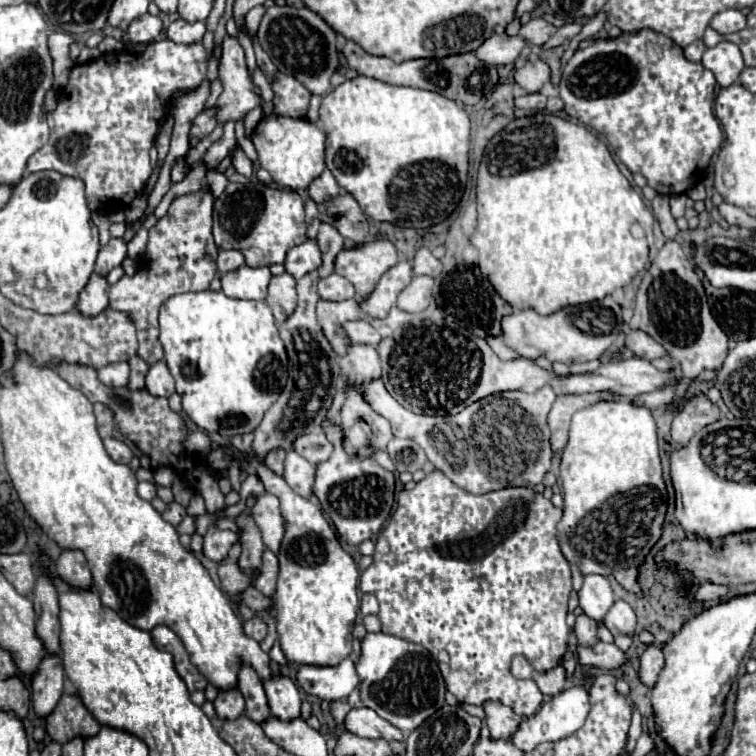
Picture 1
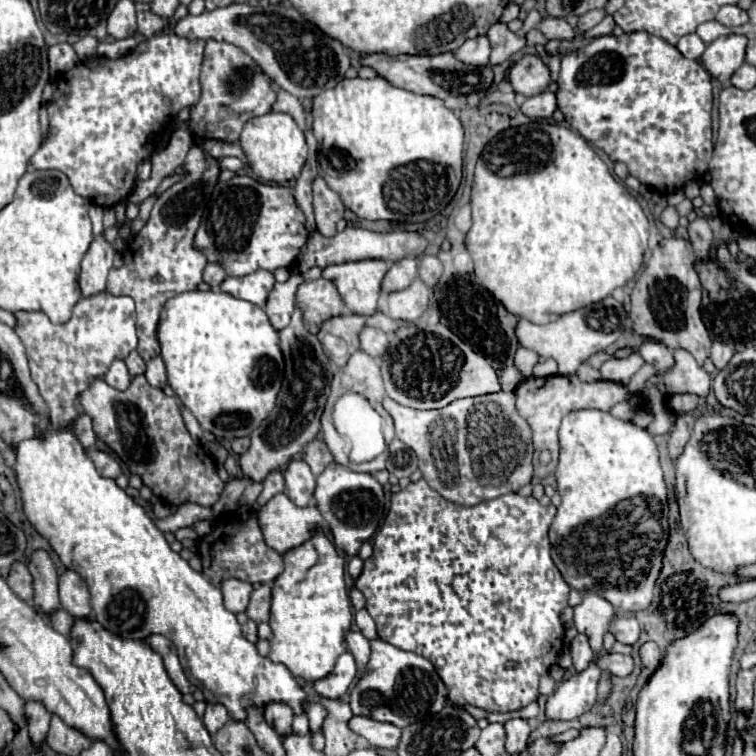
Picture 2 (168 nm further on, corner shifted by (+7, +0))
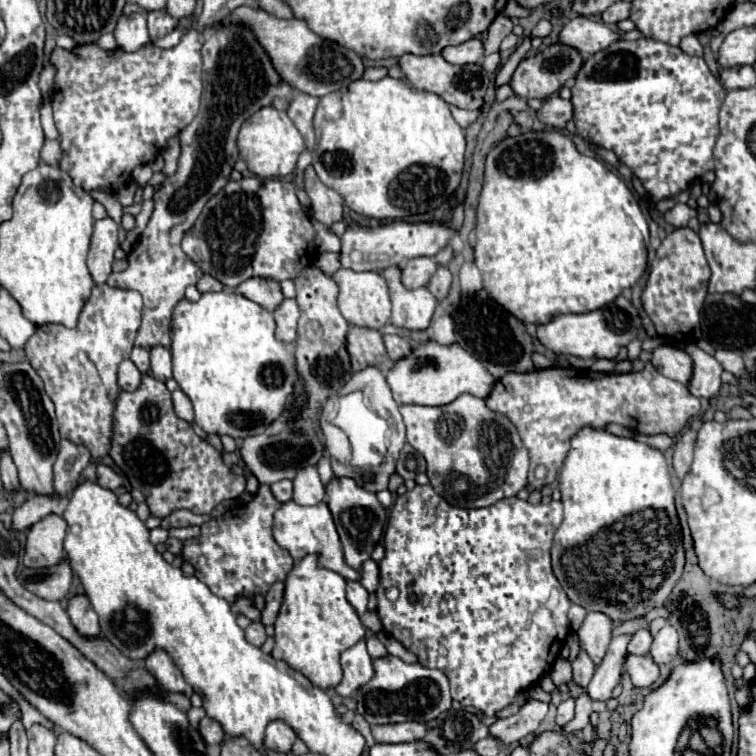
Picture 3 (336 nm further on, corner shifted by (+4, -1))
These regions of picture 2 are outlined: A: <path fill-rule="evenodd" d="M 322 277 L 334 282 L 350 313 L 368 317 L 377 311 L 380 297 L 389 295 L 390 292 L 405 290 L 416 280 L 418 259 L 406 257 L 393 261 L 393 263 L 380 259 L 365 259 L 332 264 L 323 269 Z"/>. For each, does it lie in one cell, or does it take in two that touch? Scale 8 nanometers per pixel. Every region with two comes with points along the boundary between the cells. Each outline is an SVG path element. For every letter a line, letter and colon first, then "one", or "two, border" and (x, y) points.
A: two, border (390, 263), (380, 282), (380, 292), (383, 295)

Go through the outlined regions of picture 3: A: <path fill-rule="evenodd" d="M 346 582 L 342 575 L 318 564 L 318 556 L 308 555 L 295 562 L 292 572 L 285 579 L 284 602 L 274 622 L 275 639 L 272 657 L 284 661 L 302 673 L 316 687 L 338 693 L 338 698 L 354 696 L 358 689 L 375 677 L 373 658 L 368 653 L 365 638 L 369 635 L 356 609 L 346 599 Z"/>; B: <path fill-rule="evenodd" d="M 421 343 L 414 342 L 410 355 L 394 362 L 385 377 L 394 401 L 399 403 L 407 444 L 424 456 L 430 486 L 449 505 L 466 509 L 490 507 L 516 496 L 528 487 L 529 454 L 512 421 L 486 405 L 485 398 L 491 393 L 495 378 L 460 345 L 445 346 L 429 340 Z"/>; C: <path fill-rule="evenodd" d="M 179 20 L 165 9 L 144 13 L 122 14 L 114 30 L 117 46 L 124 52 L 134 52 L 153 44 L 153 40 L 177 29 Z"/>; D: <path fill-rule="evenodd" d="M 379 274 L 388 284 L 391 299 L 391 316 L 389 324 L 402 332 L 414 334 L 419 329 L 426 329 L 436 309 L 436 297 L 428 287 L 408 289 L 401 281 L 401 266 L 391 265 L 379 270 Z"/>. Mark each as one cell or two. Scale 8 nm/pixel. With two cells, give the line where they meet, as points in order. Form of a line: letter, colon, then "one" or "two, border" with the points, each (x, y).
A: two, border (364, 640), (358, 640), (340, 654), (342, 678), (333, 690)
B: two, border (484, 398), (463, 393), (444, 405), (404, 403), (399, 406)
C: two, border (146, 13), (146, 28), (152, 40)
D: one

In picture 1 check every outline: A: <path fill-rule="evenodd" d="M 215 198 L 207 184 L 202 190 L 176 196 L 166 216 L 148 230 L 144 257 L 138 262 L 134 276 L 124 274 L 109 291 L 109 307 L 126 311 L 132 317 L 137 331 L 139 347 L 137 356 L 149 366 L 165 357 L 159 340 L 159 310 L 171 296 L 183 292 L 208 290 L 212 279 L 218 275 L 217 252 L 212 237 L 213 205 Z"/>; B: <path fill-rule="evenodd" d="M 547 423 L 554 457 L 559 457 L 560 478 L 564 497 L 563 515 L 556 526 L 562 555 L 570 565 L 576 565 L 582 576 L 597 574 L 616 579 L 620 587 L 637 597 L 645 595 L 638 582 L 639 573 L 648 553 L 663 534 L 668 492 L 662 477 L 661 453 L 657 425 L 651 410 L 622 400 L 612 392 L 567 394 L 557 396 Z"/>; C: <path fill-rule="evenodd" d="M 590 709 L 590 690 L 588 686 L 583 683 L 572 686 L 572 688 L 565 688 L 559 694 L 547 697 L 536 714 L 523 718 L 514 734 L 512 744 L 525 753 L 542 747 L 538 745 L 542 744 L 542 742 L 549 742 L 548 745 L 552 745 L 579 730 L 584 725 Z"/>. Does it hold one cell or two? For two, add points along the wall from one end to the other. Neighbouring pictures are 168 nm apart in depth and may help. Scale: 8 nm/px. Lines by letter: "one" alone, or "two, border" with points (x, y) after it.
A: one
B: two, border (621, 400), (601, 400), (578, 409), (570, 418), (568, 439), (559, 456)
C: one

